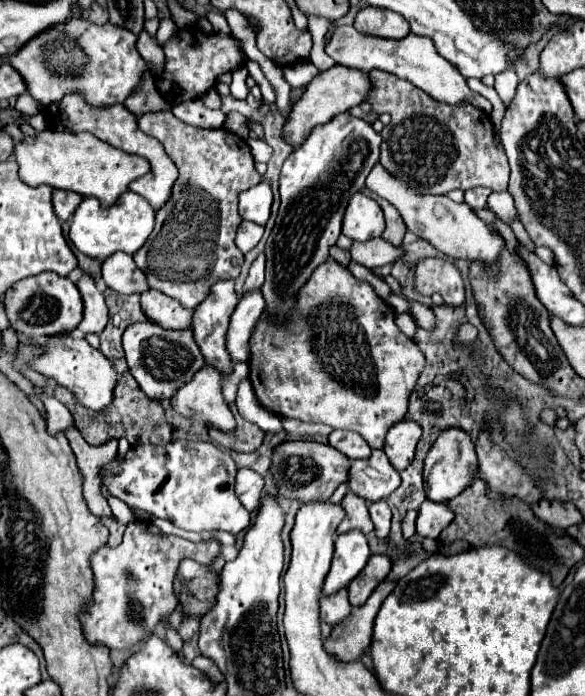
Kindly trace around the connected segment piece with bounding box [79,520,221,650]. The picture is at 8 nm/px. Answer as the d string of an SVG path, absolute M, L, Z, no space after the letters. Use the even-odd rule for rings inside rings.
M131 522L123 534L123 542L115 548L101 546L91 556L91 570L93 570L93 594L91 602L81 606L81 626L83 634L93 646L105 646L109 650L129 650L135 648L147 634L155 630L159 620L171 614L177 608L177 598L173 594L173 578L177 566L183 558L197 560L199 564L213 564L221 546L215 540L193 544L179 536L163 534L151 522ZM125 570L131 570L131 576ZM131 596L143 606L143 620L129 618L129 604Z

